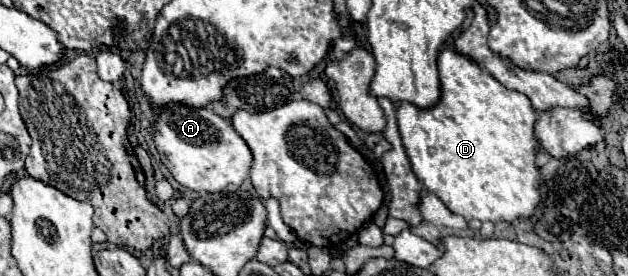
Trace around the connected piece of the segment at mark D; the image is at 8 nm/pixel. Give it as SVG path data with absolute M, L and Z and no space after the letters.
M441 49L437 65L441 97L433 107L419 109L407 101L395 107L401 141L415 177L453 213L463 215L467 221L513 221L533 215L539 203L539 169L535 167L537 139L533 135L537 115L533 113L531 101L523 93L503 87L491 73L485 75L473 59L459 51Z

